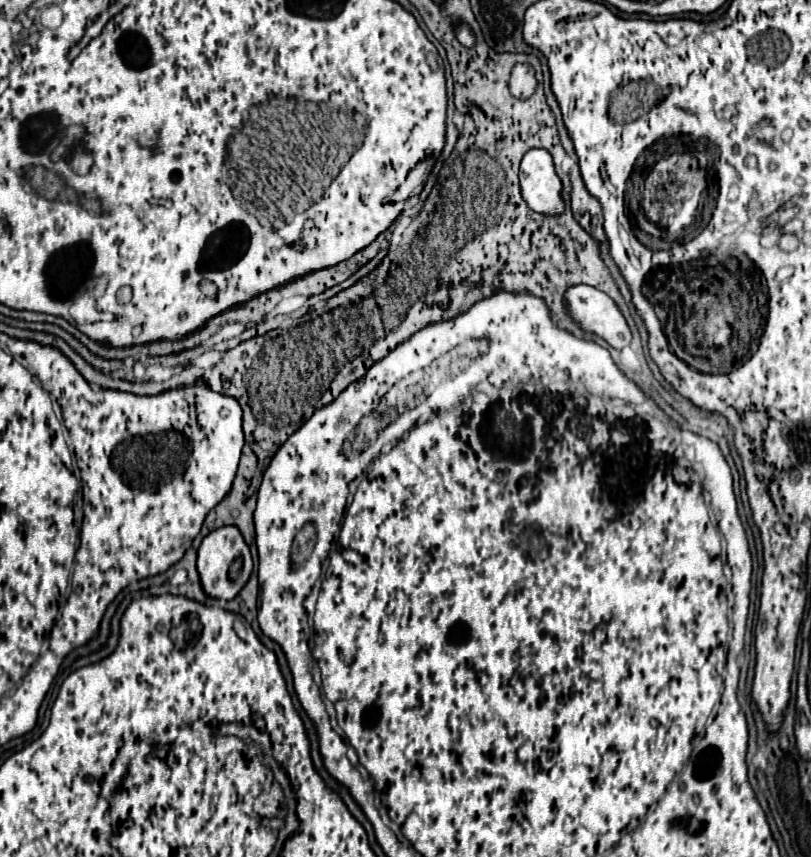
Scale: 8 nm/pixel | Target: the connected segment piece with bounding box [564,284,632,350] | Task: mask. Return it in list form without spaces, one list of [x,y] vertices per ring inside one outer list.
[[[574,284],[564,292],[564,304],[570,318],[586,332],[604,338],[612,348],[630,344],[630,328],[614,304],[602,290],[588,284]]]

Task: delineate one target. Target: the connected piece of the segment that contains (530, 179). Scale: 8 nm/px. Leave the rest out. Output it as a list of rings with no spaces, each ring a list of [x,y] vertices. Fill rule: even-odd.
[[[542,148],[528,150],[520,160],[520,190],[526,204],[540,214],[560,214],[564,202],[560,196],[560,178],[554,170],[550,152]]]

